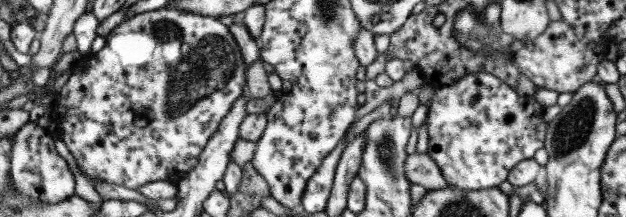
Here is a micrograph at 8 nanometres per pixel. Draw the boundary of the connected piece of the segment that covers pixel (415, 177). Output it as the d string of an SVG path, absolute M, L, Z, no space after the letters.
M429 151L408 155L405 158L405 175L413 185L421 185L427 191L442 190L449 186Z

